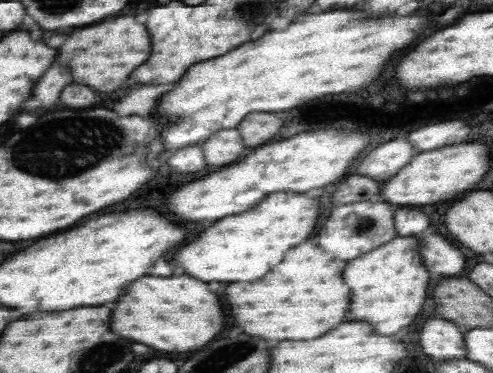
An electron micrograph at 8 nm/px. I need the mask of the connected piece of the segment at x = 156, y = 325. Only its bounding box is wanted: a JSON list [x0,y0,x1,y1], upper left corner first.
[112,275,224,353]

